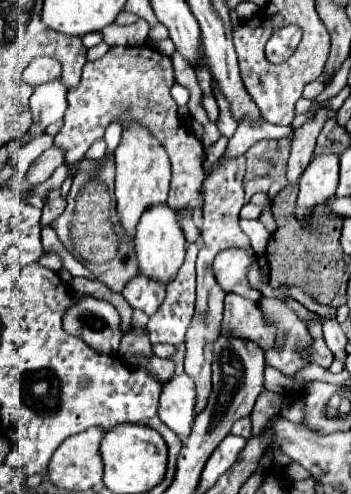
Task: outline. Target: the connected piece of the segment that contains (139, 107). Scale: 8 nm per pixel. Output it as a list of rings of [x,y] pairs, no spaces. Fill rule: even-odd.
[[[111,47],[101,59],[89,61],[83,69],[77,87],[67,91],[67,111],[64,125],[55,136],[55,145],[65,151],[65,163],[75,163],[83,159],[89,145],[103,137],[107,125],[117,119],[123,127],[131,121],[139,121],[149,127],[149,131],[161,141],[167,155],[171,157],[171,191],[169,205],[179,211],[187,207],[193,199],[199,199],[203,185],[203,145],[189,127],[177,115],[177,103],[171,97],[171,87],[175,83],[171,57],[161,55],[155,47]]]

